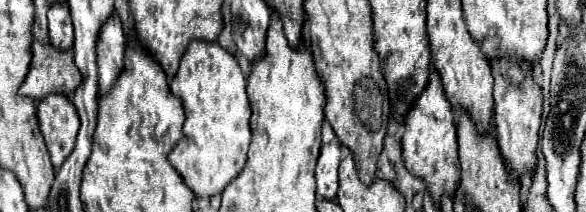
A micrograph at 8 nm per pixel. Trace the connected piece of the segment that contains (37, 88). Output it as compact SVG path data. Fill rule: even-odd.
M34 42L30 72L18 92L40 102L48 94L74 94L80 80L82 76L72 60L72 50L58 50L50 44Z

